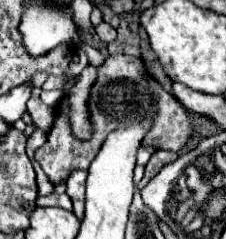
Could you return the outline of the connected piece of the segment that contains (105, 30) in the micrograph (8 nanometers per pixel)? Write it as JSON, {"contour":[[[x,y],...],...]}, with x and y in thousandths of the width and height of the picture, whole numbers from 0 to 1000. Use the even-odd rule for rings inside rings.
{"contour":[[[442,96],[434,113],[425,113],[425,146],[451,163],[451,172],[469,172],[469,180],[487,180],[487,172],[504,172],[513,163],[513,121],[496,113],[496,105],[478,105],[478,96]]]}

